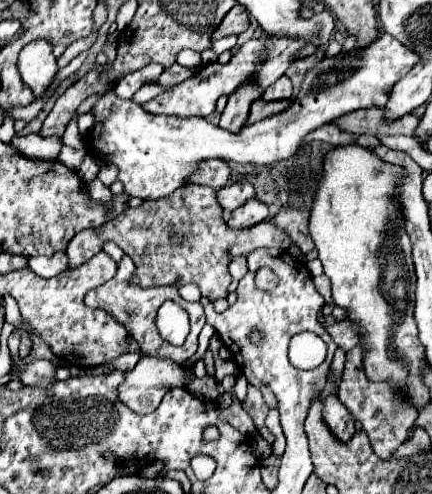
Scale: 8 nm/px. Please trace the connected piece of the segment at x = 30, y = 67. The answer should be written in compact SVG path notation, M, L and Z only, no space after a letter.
M44 38L32 40L30 44L24 46L17 63L23 82L34 90L34 96L44 94L44 90L58 72L52 46Z

